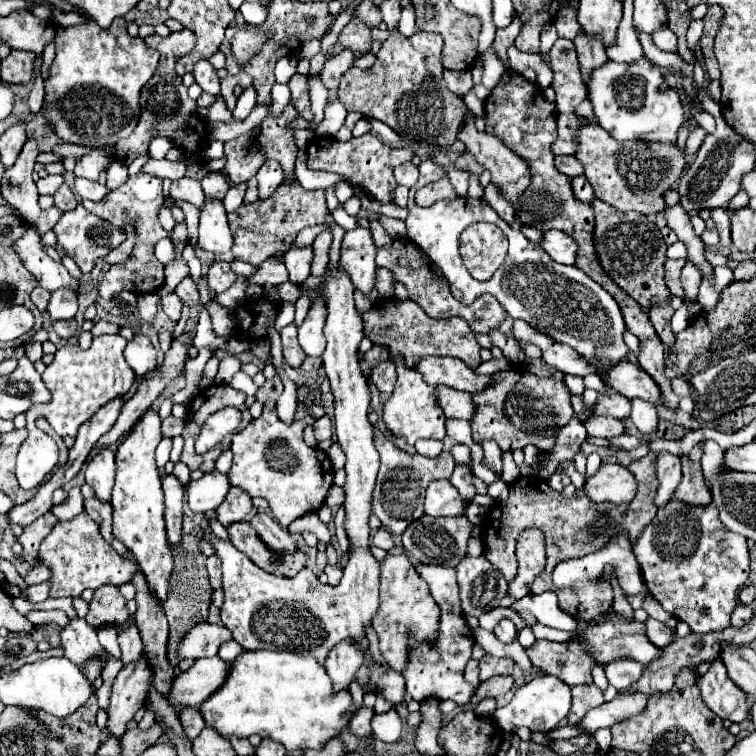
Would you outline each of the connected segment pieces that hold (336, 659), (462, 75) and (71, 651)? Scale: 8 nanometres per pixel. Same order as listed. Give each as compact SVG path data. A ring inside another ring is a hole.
M342 642L340 646L332 648L332 654L328 654L324 668L332 678L336 692L350 688L362 662L364 662L364 654L360 654L360 650L356 650L350 642Z
M444 70L444 82L448 84L448 90L452 94L456 94L458 98L464 98L472 88L472 74L470 74L470 70L466 70L466 72Z
M82 618L70 620L70 624L62 630L60 636L62 636L64 656L68 656L70 662L74 662L76 666L84 666L84 662L92 658L100 658L102 666L106 664L108 654L96 638L96 628L92 628L86 620Z

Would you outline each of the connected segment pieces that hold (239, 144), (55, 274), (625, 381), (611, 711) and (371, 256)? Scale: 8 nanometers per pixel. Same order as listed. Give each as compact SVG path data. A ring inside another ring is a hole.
M272 102L266 104L268 106L268 114L266 118L262 120L260 126L256 126L252 132L232 140L232 142L226 142L224 144L224 160L226 160L226 166L224 170L228 172L228 176L232 178L234 184L240 184L240 182L246 182L250 180L258 168L266 162L266 160L278 160L282 170L284 170L284 176L288 180L294 178L294 160L296 160L296 154L298 154L298 146L294 142L294 128L290 126L292 120L298 116L296 114L296 108L292 104L288 104L280 116L274 116L272 114Z
M28 230L16 244L14 250L20 254L22 262L26 262L28 270L36 276L40 286L44 290L58 290L58 288L68 288L72 292L78 290L78 280L68 274L68 270L60 264L54 262L40 244L40 238L36 232Z
M622 362L620 366L612 366L606 374L608 382L612 382L612 388L620 390L620 394L628 398L640 398L650 404L664 404L660 386L636 364Z
M630 692L630 694L618 694L614 700L604 702L602 706L590 710L584 716L582 726L588 734L592 734L598 728L610 728L616 722L622 722L624 718L640 714L648 704L648 694Z
M358 226L344 234L340 268L350 276L354 288L366 296L376 286L376 254L378 246L370 230Z

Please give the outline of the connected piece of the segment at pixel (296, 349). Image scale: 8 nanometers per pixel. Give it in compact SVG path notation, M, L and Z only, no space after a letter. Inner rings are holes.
M288 324L280 330L282 334L282 354L284 354L284 360L288 362L288 366L292 368L298 368L304 360L304 352L300 350L300 344L298 344L298 338L296 338L296 324Z

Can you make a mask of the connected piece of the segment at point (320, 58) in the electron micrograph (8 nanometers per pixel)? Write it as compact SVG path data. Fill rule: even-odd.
M318 52L318 54L312 58L312 62L310 62L310 74L308 74L308 76L316 76L316 74L322 72L328 54L330 54L330 52Z

